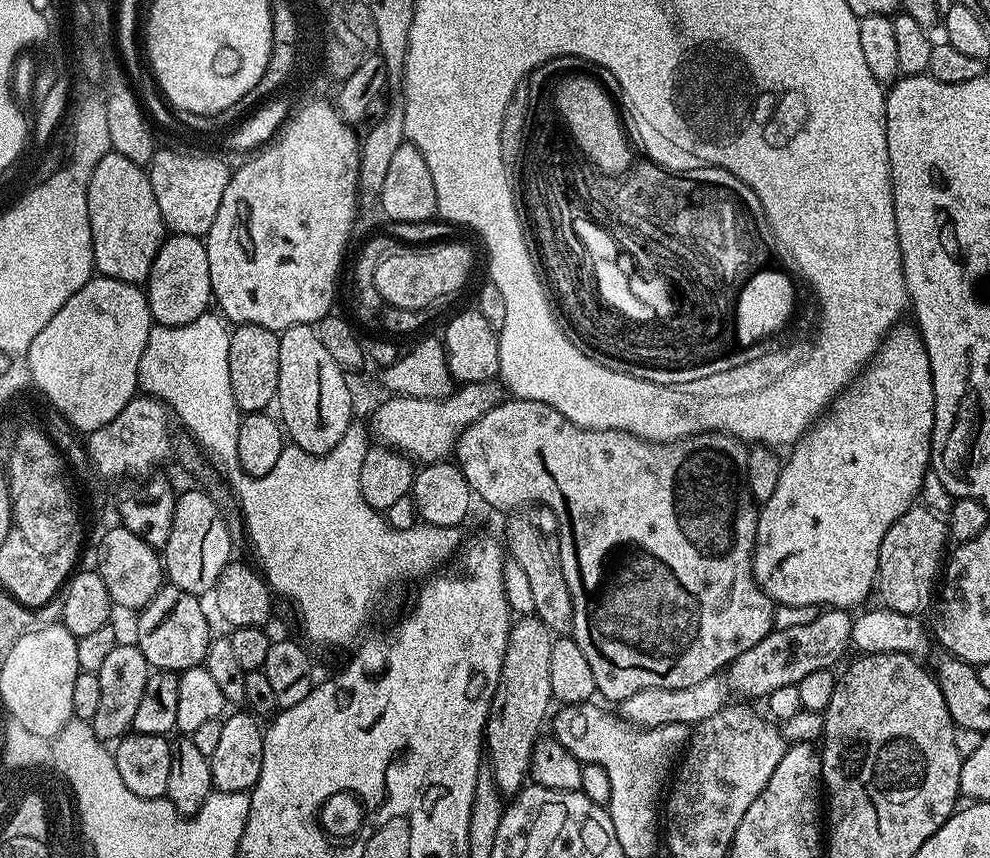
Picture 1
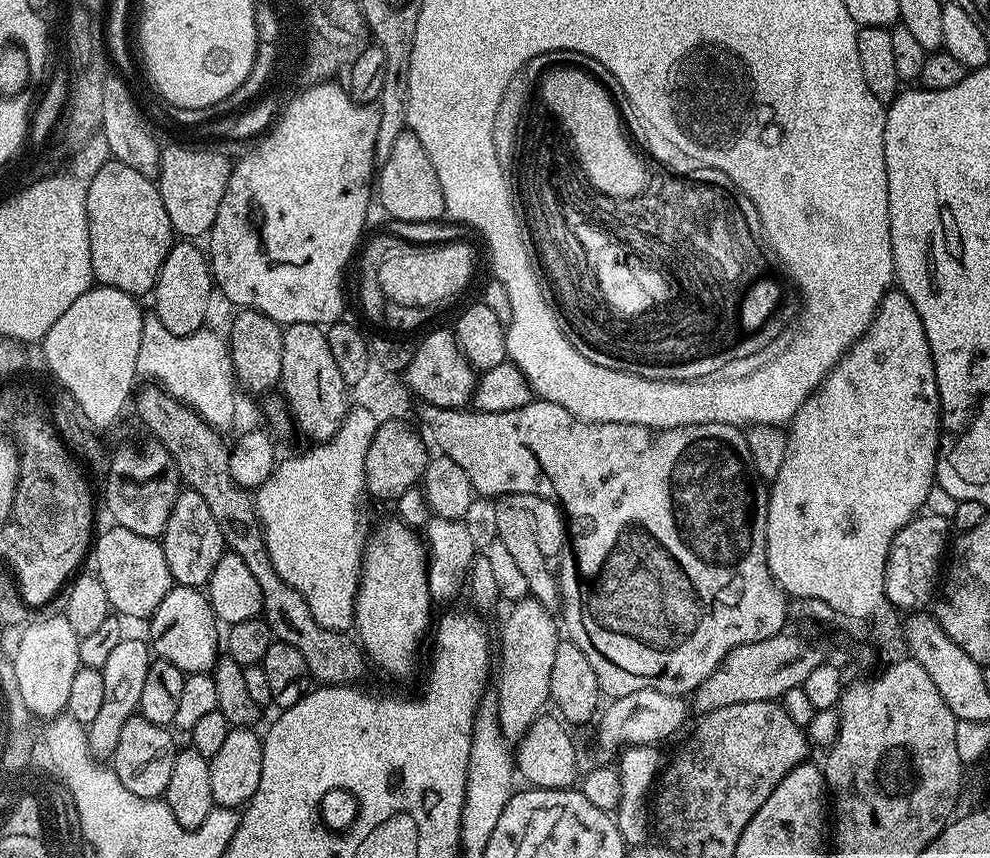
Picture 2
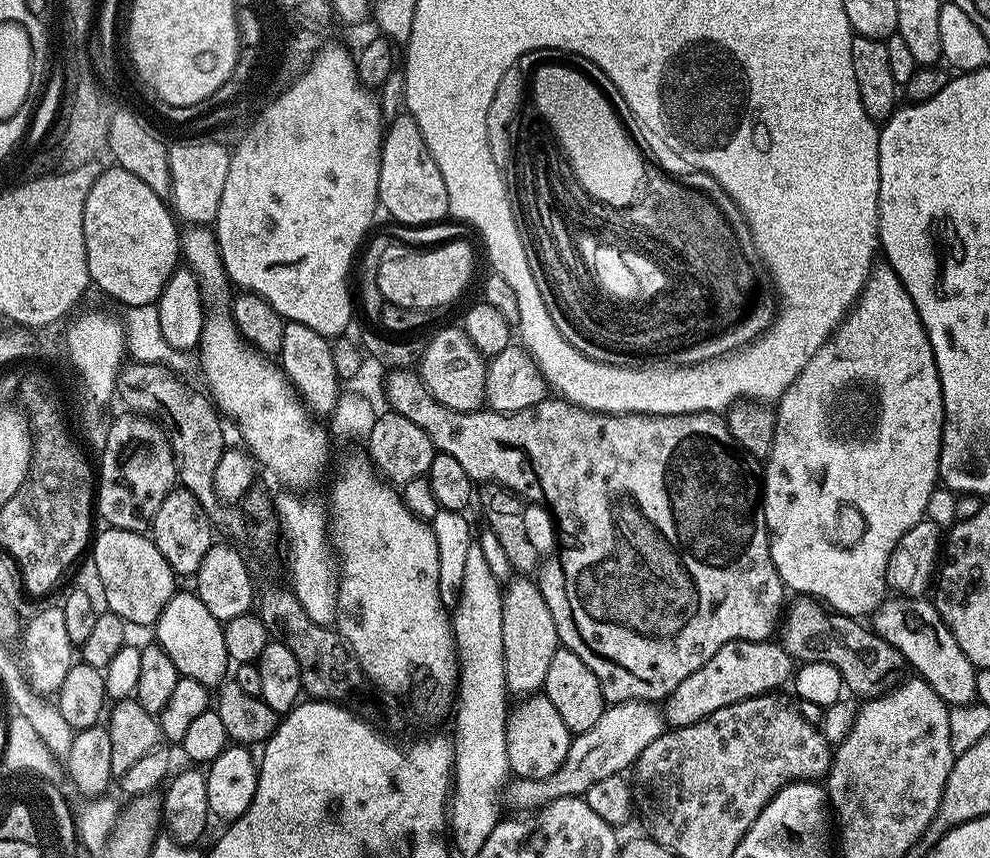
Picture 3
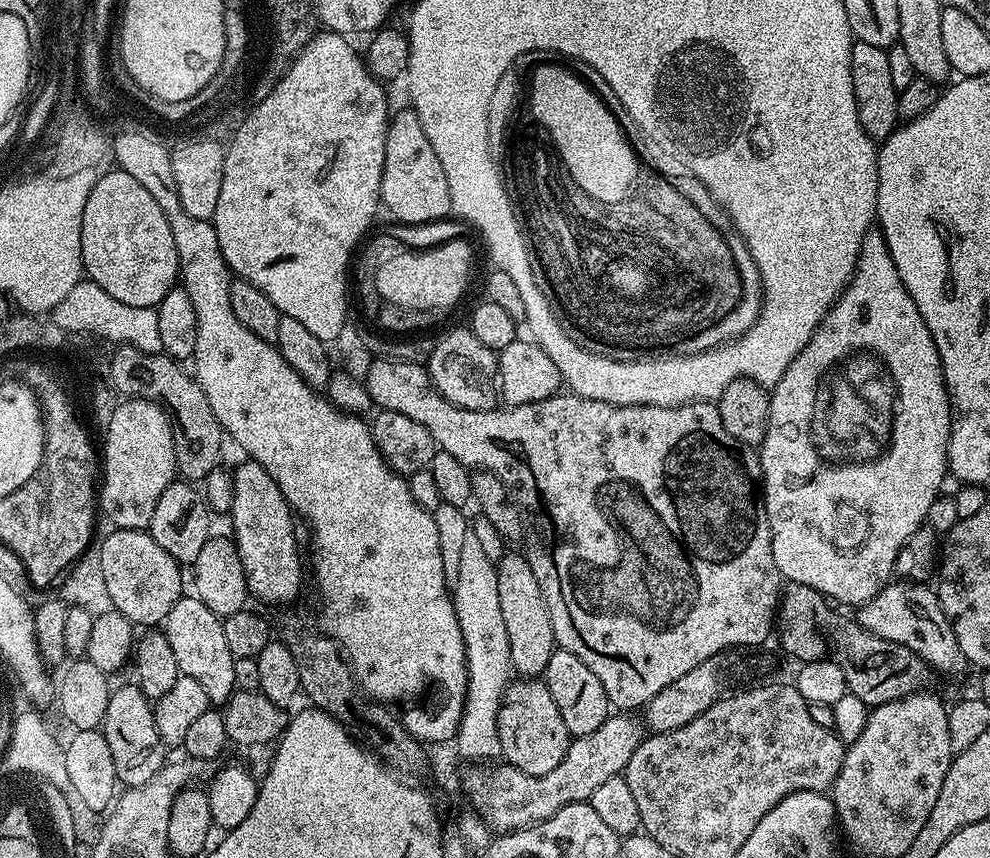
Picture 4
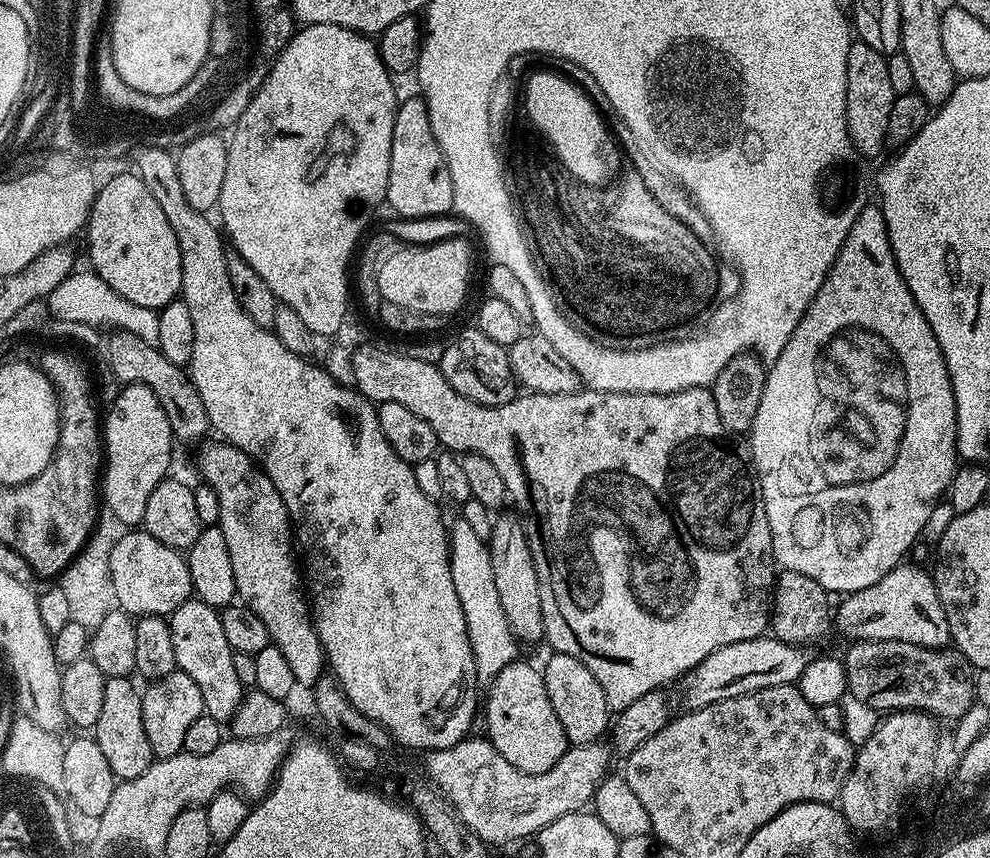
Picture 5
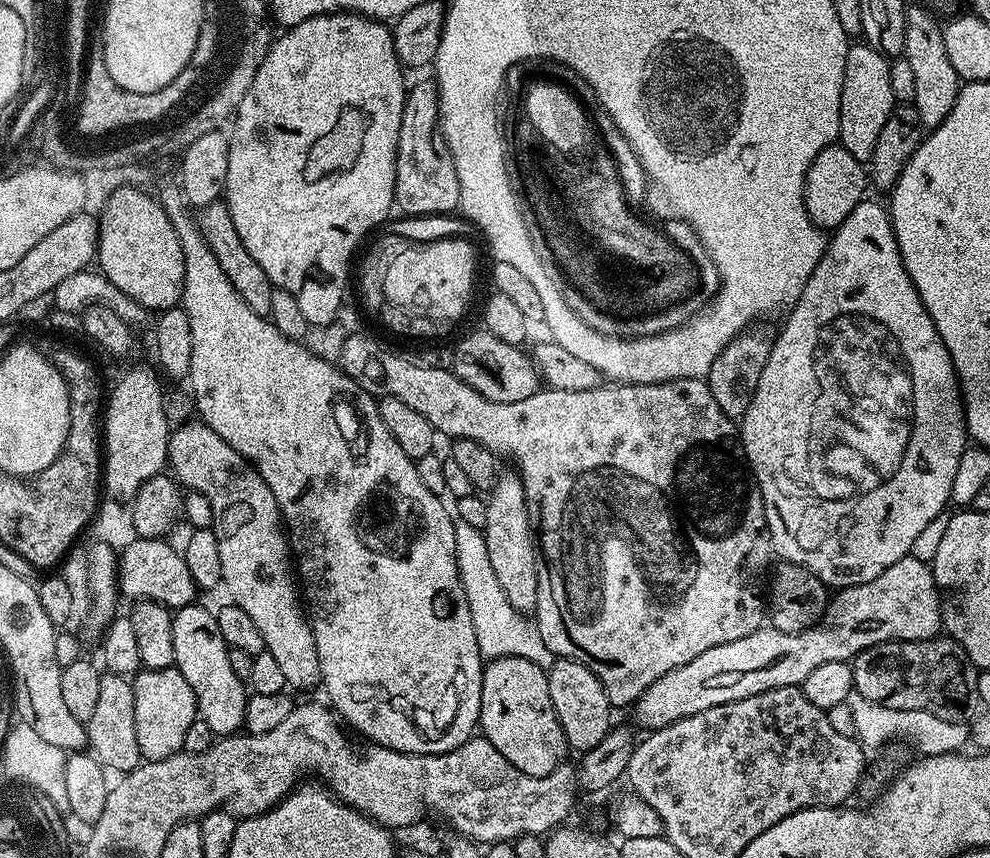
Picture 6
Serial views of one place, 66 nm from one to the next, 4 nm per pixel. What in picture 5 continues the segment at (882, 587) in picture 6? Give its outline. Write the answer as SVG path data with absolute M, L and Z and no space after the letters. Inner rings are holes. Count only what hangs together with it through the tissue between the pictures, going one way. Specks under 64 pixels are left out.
M901 562L874 586L866 590L849 592L834 612L834 628L849 636L849 641L897 640L910 642L923 648L943 648L949 643L948 623L938 598L936 583L927 571L915 568L909 562ZM768 634L759 636L757 640L743 640L722 646L683 677L682 685L688 691L687 707L704 708L708 704L738 698L770 686L796 684L810 661L809 654L804 652L807 651L803 647L787 644Z

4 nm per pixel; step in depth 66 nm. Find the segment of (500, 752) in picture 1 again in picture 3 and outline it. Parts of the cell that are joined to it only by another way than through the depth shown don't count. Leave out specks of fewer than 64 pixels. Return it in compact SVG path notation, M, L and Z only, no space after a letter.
M516 578L503 589L502 602L502 650L506 666L506 686L513 697L528 698L539 693L546 682L546 673L550 670L550 662L554 659L557 648L561 647L556 625L558 617L552 613L544 592L532 581L532 578Z

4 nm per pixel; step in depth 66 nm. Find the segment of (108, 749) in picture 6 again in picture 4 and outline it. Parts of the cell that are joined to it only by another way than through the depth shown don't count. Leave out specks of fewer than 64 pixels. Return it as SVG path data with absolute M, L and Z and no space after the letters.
M128 682L121 688L112 688L102 731L106 738L106 746L110 746L110 758L114 758L116 779L121 785L130 788L142 786L150 782L150 778L154 778L154 774L158 774L158 770L164 767L166 746L160 741L157 732L153 701L146 699L135 683Z

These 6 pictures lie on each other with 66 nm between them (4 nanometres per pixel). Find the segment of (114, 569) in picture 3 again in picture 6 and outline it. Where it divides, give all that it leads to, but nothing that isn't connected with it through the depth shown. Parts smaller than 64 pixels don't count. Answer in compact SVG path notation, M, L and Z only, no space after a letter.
M137 538L126 545L118 556L119 595L129 596L129 601L139 602L143 599L163 604L169 610L185 608L197 599L198 587L190 570L187 569L183 555L168 545L164 538L145 540Z

